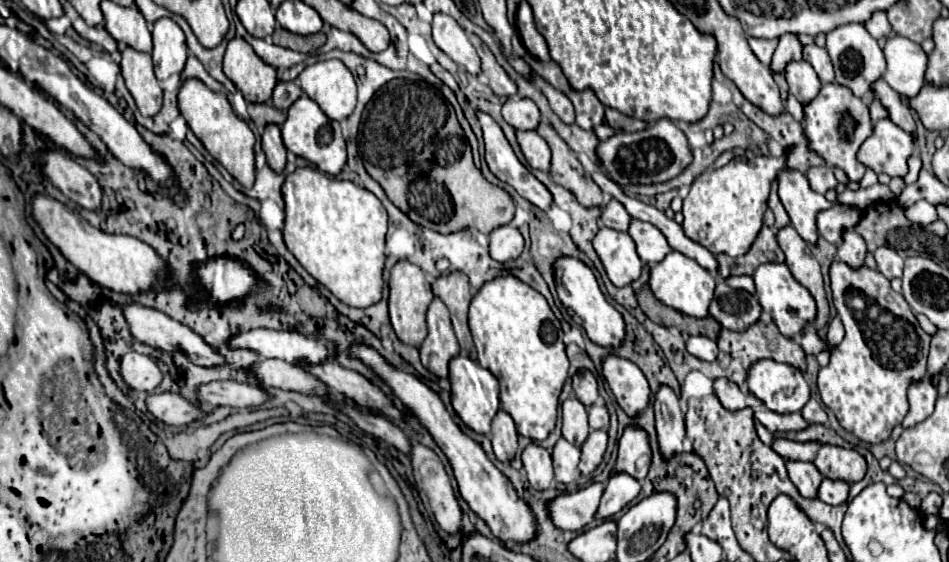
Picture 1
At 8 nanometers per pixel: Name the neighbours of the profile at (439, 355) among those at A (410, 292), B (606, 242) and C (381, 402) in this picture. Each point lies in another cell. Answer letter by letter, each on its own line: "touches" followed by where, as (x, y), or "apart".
A: touches (426, 322)
B: apart
C: apart

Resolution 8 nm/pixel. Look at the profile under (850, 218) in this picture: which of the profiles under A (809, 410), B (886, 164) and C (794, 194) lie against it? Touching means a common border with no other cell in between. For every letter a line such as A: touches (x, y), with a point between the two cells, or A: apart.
A: apart
B: apart
C: touches (816, 216)

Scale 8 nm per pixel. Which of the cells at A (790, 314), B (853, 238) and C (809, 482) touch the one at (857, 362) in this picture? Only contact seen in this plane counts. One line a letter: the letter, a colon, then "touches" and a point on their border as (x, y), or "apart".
A: apart
B: touches (849, 265)
C: apart

